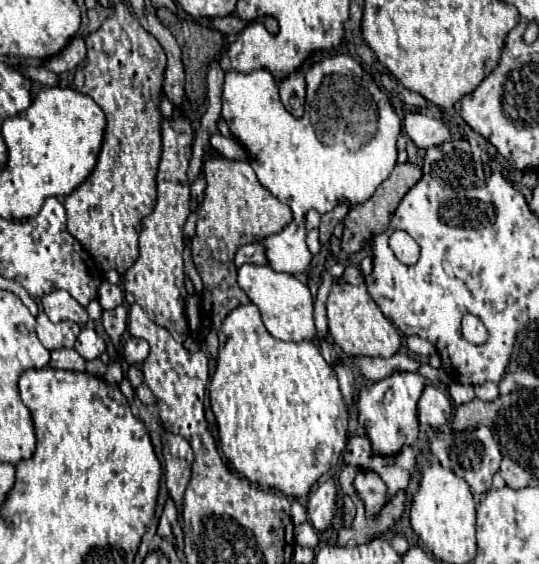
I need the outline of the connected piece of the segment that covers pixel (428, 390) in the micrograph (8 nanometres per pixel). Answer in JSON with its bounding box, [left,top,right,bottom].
[418,384,452,428]

